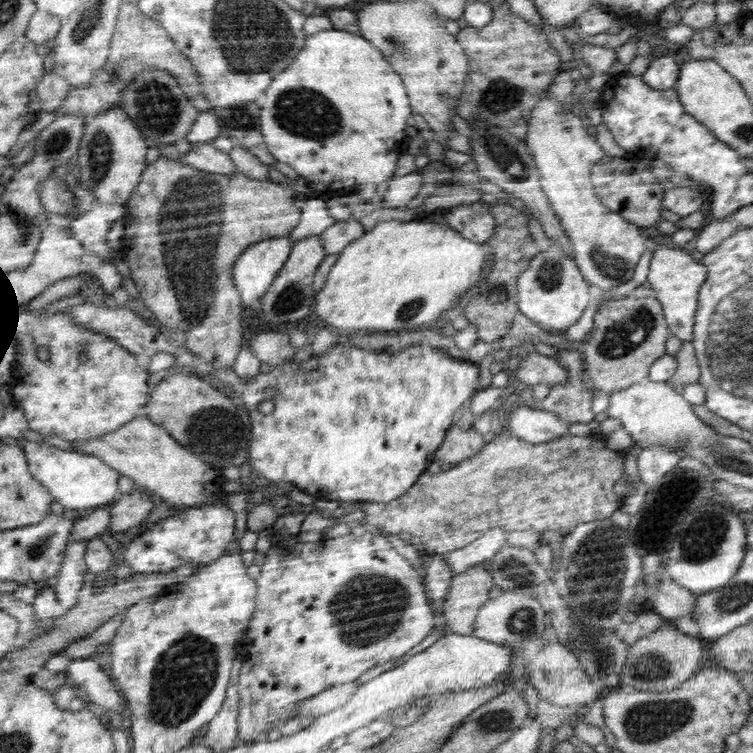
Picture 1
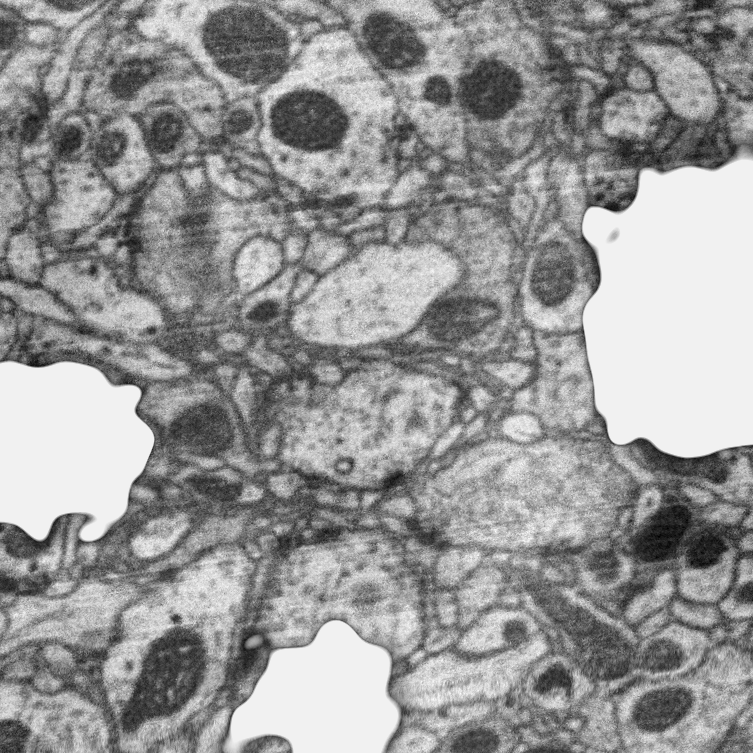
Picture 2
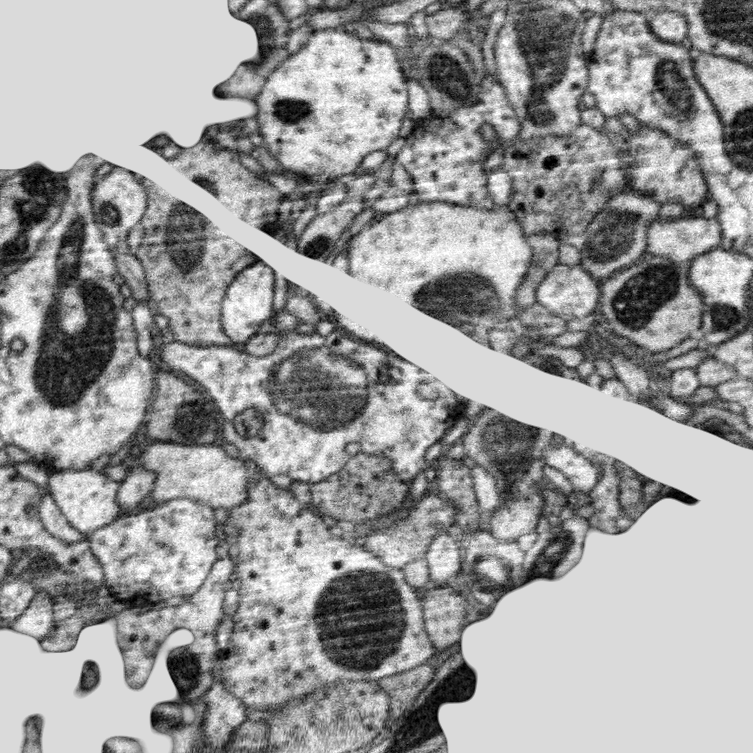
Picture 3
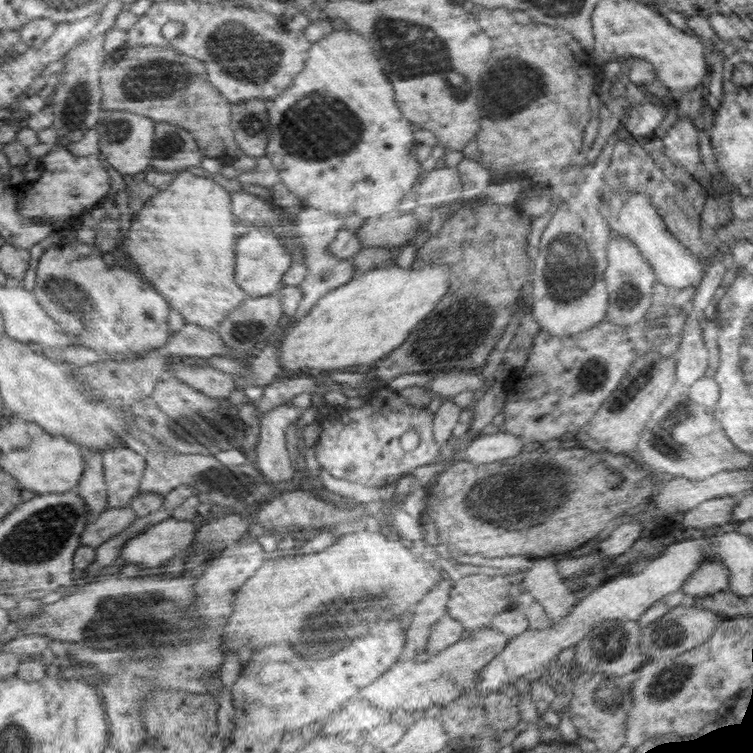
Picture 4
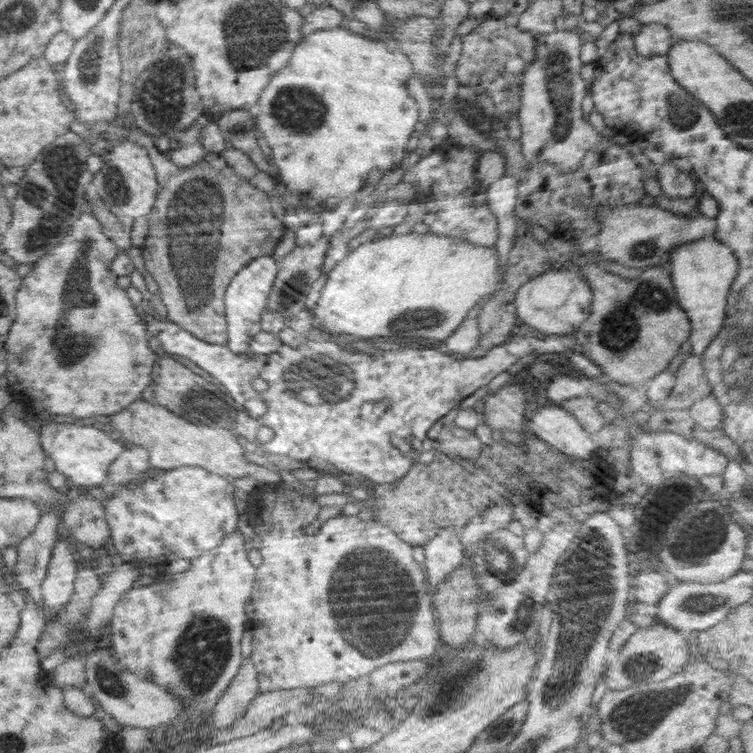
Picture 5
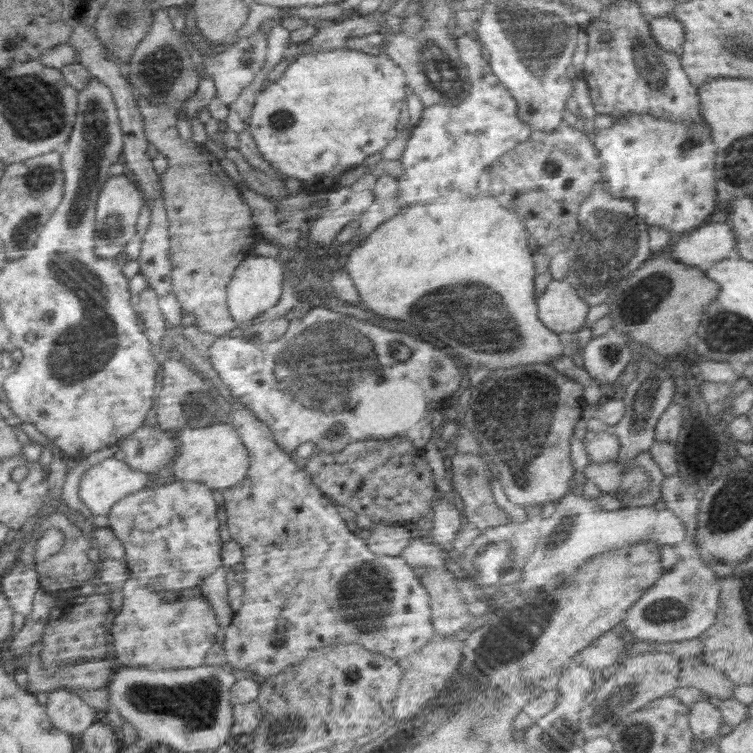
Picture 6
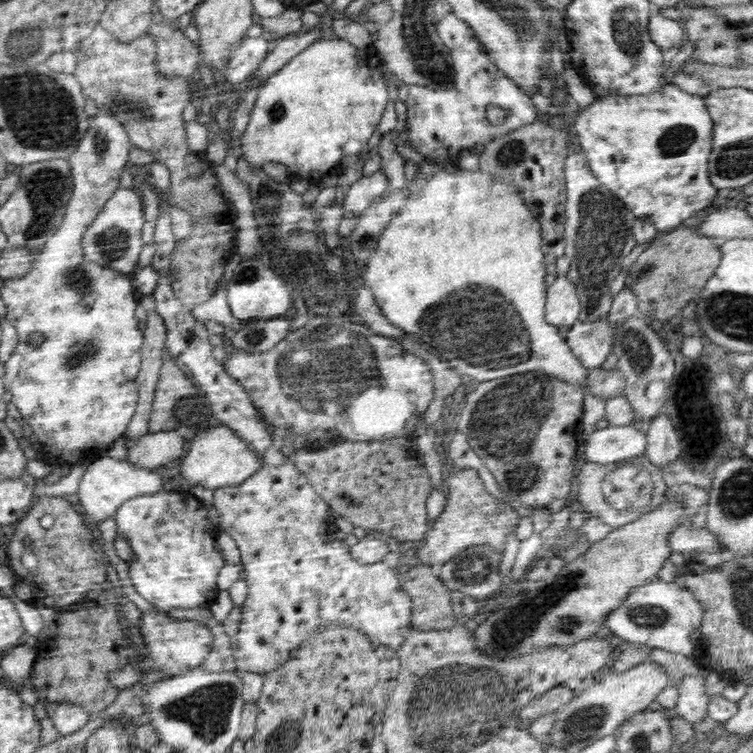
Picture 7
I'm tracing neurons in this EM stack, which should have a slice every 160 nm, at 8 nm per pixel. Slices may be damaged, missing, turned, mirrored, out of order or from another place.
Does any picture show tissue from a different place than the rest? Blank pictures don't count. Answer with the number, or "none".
none

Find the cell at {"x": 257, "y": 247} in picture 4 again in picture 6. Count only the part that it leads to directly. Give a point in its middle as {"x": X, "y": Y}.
{"x": 256, "y": 288}

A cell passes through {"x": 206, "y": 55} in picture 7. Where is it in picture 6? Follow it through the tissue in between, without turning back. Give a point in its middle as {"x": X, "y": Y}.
{"x": 219, "y": 11}

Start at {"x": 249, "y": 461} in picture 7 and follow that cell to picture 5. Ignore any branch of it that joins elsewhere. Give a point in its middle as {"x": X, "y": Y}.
{"x": 173, "y": 441}

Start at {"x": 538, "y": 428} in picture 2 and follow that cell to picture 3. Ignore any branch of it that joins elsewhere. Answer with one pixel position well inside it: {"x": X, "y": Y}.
{"x": 583, "y": 477}

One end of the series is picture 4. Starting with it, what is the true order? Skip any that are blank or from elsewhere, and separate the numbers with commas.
4, 2, 1, 5, 3, 6, 7

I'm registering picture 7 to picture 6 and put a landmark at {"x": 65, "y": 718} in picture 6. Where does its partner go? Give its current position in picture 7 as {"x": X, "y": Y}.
{"x": 74, "y": 723}

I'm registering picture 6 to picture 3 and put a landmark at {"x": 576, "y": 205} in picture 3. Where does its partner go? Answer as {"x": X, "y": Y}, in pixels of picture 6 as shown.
{"x": 570, "y": 217}

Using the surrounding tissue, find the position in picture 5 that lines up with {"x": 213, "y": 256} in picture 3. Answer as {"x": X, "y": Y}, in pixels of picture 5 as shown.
{"x": 217, "y": 252}

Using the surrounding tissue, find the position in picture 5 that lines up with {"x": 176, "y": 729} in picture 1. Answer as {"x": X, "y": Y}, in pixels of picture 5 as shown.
{"x": 187, "y": 717}

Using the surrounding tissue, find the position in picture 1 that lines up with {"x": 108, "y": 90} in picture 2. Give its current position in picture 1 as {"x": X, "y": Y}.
{"x": 103, "y": 73}

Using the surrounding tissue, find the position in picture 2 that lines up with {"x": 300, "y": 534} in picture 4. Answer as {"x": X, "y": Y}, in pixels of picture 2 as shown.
{"x": 287, "y": 534}

